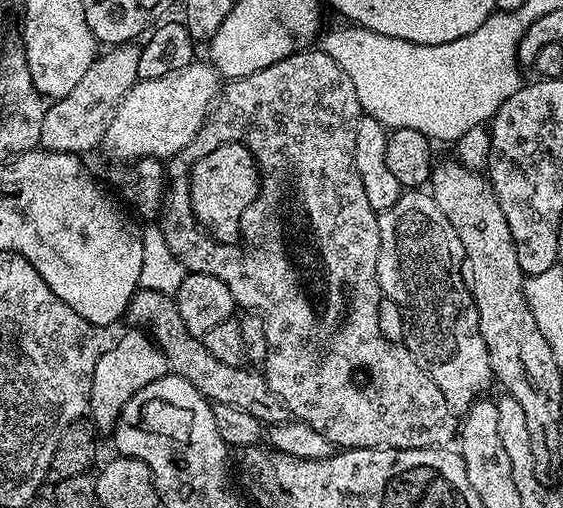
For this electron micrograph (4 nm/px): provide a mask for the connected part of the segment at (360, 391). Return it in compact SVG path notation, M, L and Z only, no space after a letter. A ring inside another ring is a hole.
M303 49L300 51L293 51L288 57L284 57L280 61L276 61L272 65L268 65L268 69L260 69L256 73L252 73L248 77L240 77L239 79L231 79L221 88L220 94L210 112L206 116L206 124L202 126L200 130L196 133L196 137L192 137L192 141L188 141L188 145L184 145L184 149L180 149L180 153L171 155L168 162L165 164L167 185L164 192L164 206L160 212L160 226L162 232L164 233L164 241L168 241L168 249L172 249L174 256L182 262L183 267L186 268L187 272L195 271L196 273L208 273L212 277L220 277L220 281L224 281L224 285L228 285L228 289L232 293L235 304L242 309L257 309L266 325L266 336L268 337L268 347L272 354L270 358L267 359L269 362L269 382L268 386L272 389L278 397L280 397L283 404L285 404L287 412L297 422L307 423L312 425L312 429L316 429L316 433L324 433L324 437L328 437L328 441L334 444L335 448L338 449L349 449L352 447L394 447L398 451L403 451L404 449L428 449L429 447L446 447L447 444L455 438L456 432L460 427L459 416L455 413L452 408L448 405L448 401L444 397L444 393L436 385L436 381L432 381L432 377L428 377L428 373L424 370L418 362L414 360L414 354L411 351L406 350L402 343L395 343L394 346L388 346L388 341L382 343L385 339L384 333L380 333L380 321L378 320L378 306L380 301L384 298L380 285L378 284L378 274L376 273L376 265L378 264L378 254L380 253L380 229L378 228L378 216L379 212L372 209L372 205L368 205L368 196L364 193L364 185L360 185L360 173L356 169L356 161L354 160L354 150L356 149L356 125L359 119L363 118L364 112L360 101L356 97L356 85L352 85L352 81L348 81L348 73L344 73L344 69L340 69L340 65L336 65L336 61L332 61L332 57L328 57L328 53L324 53L321 49ZM221 143L242 143L244 146L251 151L254 155L255 161L258 163L258 172L261 175L261 187L259 189L258 195L255 200L252 201L242 215L241 221L241 234L246 237L247 241L251 243L254 247L240 247L241 245L235 245L233 243L219 243L215 238L211 237L203 228L200 226L197 219L194 217L193 209L190 207L190 170L194 163L200 161L204 149L214 148L220 146ZM345 291L350 292L350 299L353 300L353 315L350 315L346 320L345 324L342 324L342 312L343 312L343 294ZM337 330L337 337L331 336L331 331Z

